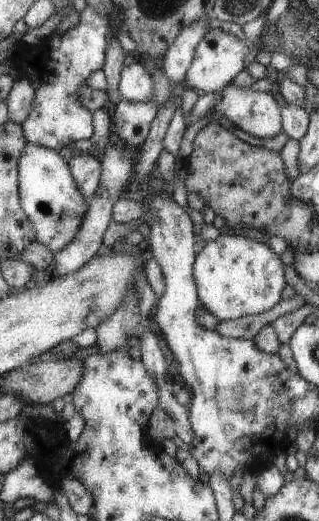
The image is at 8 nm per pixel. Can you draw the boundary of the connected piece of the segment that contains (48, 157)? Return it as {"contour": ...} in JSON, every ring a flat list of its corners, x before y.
{"contour":[[27,143,18,161,18,185,23,211,35,228,36,241,46,245,53,253,65,248,74,239,89,211,81,187,69,166,53,148,34,143]]}

